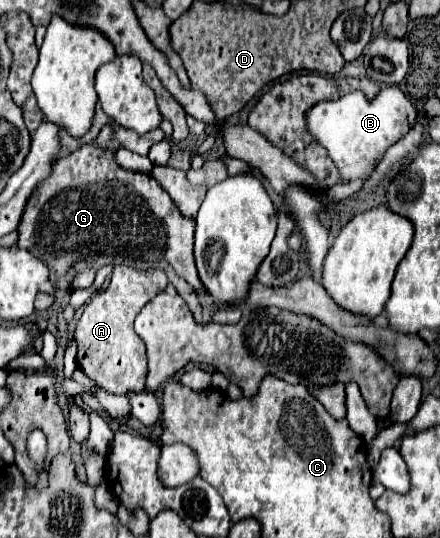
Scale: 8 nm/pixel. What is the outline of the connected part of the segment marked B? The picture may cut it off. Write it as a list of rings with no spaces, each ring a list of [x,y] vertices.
[[[381,88],[373,98],[367,98],[363,90],[353,90],[339,100],[323,100],[311,106],[305,114],[307,132],[327,150],[329,158],[335,162],[341,182],[349,184],[353,180],[367,180],[375,166],[383,160],[389,146],[399,142],[415,124],[417,108],[411,100],[397,88]]]

